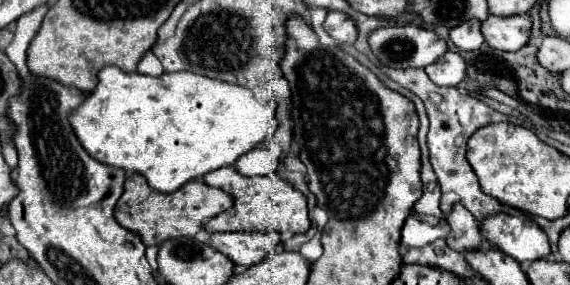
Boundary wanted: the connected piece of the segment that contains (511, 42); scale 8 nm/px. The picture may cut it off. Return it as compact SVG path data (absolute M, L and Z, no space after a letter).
M488 16L488 20L482 22L482 32L486 38L486 44L496 50L516 52L524 48L530 40L530 28L532 20L530 16Z

